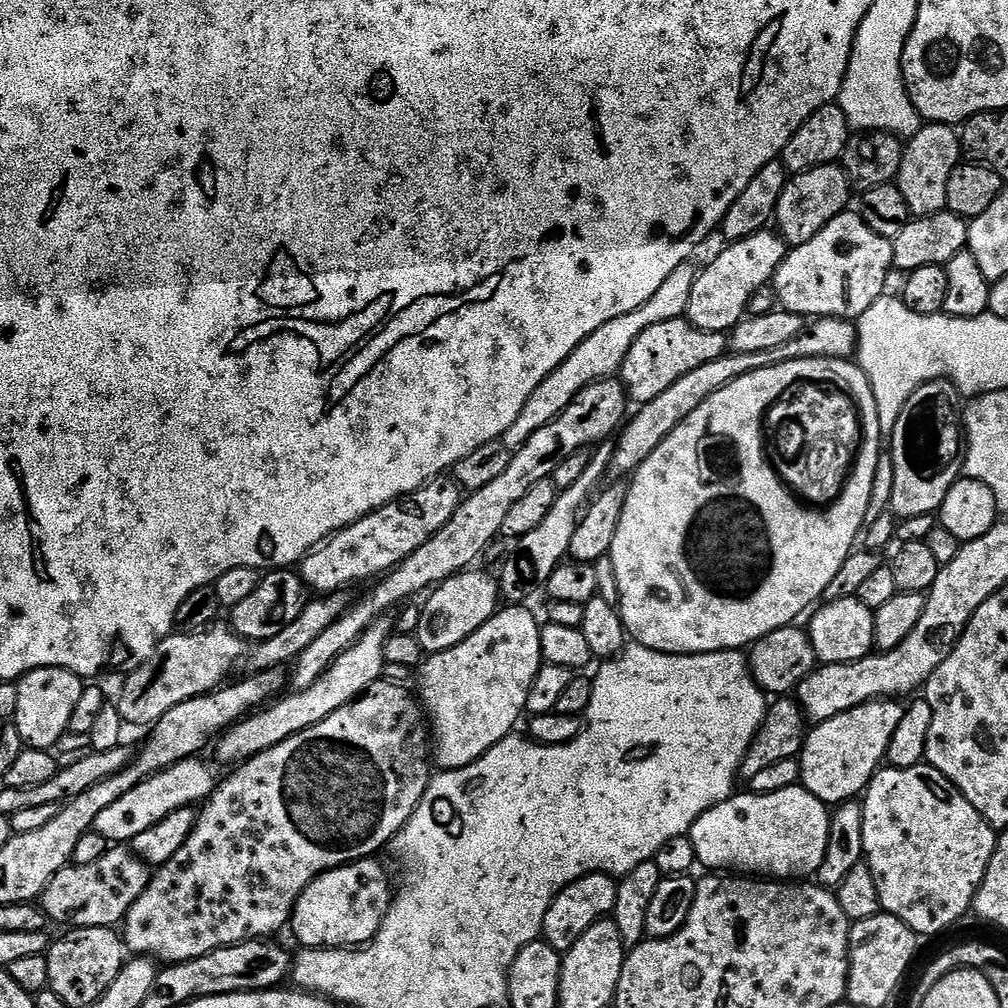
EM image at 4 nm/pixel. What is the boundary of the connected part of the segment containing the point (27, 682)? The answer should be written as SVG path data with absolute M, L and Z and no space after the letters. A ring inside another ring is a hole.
M39 668L21 676L18 690L18 710L14 717L18 734L22 734L25 745L29 748L55 749L55 744L63 736L69 735L70 717L78 698L82 698L85 681L65 668Z

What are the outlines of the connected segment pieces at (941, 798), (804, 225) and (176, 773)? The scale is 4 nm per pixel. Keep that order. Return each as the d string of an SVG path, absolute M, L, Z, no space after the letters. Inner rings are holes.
M921 762L909 768L881 767L863 793L862 807L864 810L864 821L862 822L864 860L874 878L874 886L878 890L879 907L887 915L906 922L906 926L910 926L910 930L915 932L917 937L924 938L924 936L936 936L939 932L946 931L951 924L958 923L967 912L970 912L976 899L976 892L980 889L980 883L984 881L984 875L990 866L990 858L996 849L998 832L992 825L984 821L982 814L978 814L978 810L974 810L970 801L941 772L927 762Z
M839 163L823 164L808 172L793 175L782 192L782 198L778 200L775 227L791 245L810 242L814 234L821 232L833 218L849 207L848 199L851 198L852 191L854 185Z
M200 758L184 760L181 764L174 765L173 768L167 768L164 772L148 777L147 780L141 780L138 786L122 794L118 802L110 802L110 806L106 806L102 814L98 814L94 831L102 834L109 842L115 842L120 846L127 845L134 838L138 838L142 830L150 830L150 826L174 814L174 810L191 808L207 800L217 783L218 776L215 776L211 766L203 764Z

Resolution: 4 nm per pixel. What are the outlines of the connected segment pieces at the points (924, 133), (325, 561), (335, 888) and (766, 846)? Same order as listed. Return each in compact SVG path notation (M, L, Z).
M925 123L917 130L916 135L907 141L898 187L902 190L908 211L913 217L933 216L947 209L950 174L954 174L961 160L962 136L951 124Z
M447 475L437 476L407 496L377 508L371 516L364 516L358 522L346 526L320 547L313 548L304 557L298 571L307 587L316 594L338 592L347 589L347 584L387 574L407 556L414 554L422 542L434 538L434 534L438 534L446 522L450 522L461 499L462 489L455 479Z
M365 858L362 860L353 860L351 864L343 864L341 868L331 868L329 872L323 872L318 878L314 878L314 882L310 882L310 886L306 886L306 890L302 890L302 894L298 898L298 902L292 911L292 919L290 921L290 932L296 935L296 940L300 943L301 949L306 948L358 948L369 944L375 938L388 908L392 905L392 897L394 895L394 884L388 881L388 872L379 864L379 859Z
M802 786L740 796L733 794L729 800L715 804L698 822L694 822L691 830L696 859L708 870L735 870L740 874L755 874L760 878L775 878L780 882L796 882L801 878L812 878L822 866L822 858L826 858L826 846L830 838L829 805L823 804L814 794L810 794Z

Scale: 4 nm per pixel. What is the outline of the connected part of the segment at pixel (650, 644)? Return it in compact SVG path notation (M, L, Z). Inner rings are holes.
M806 358L772 364L738 377L706 398L706 402L702 402L702 406L698 406L690 418L682 421L654 449L650 458L640 463L628 484L626 506L618 522L618 534L614 534L610 555L614 562L614 574L618 574L620 617L624 619L629 637L650 650L689 656L699 652L744 650L766 634L799 621L796 619L823 597L826 586L834 582L834 574L842 570L846 558L857 547L858 537L870 516L868 507L872 504L876 475L882 472L880 443L880 418L872 387L859 363L851 359ZM800 376L836 380L836 384L852 388L852 392L860 396L860 404L864 404L864 417L868 419L858 449L858 463L851 469L843 492L834 501L830 514L824 520L815 516L811 507L803 503L779 504L772 500L782 489L782 482L776 476L776 471L762 458L760 412L764 412L764 404L768 404L772 396L784 391L792 380ZM711 432L716 436L725 436L733 445L706 445L704 452L710 459L724 456L725 462L732 464L736 460L736 448L740 451L744 480L738 481L733 488L728 484L708 484L700 469L700 447Z

